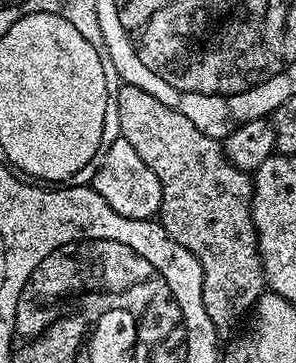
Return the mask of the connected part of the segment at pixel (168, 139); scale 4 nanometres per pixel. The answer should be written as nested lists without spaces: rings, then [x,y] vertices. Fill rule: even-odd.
[[[120,83],[118,87],[119,93],[116,91],[113,98],[117,102],[119,134],[125,138],[125,142],[133,145],[133,150],[137,150],[145,166],[157,174],[157,182],[161,182],[158,223],[178,244],[185,246],[193,258],[197,258],[203,271],[205,314],[209,314],[220,337],[230,337],[240,327],[239,319],[243,315],[244,319],[254,309],[257,298],[265,291],[263,259],[259,257],[257,234],[251,217],[252,177],[229,163],[220,141],[197,130],[197,126],[193,126],[185,114],[165,106],[165,102],[153,98],[153,94],[145,94],[141,86]]]

